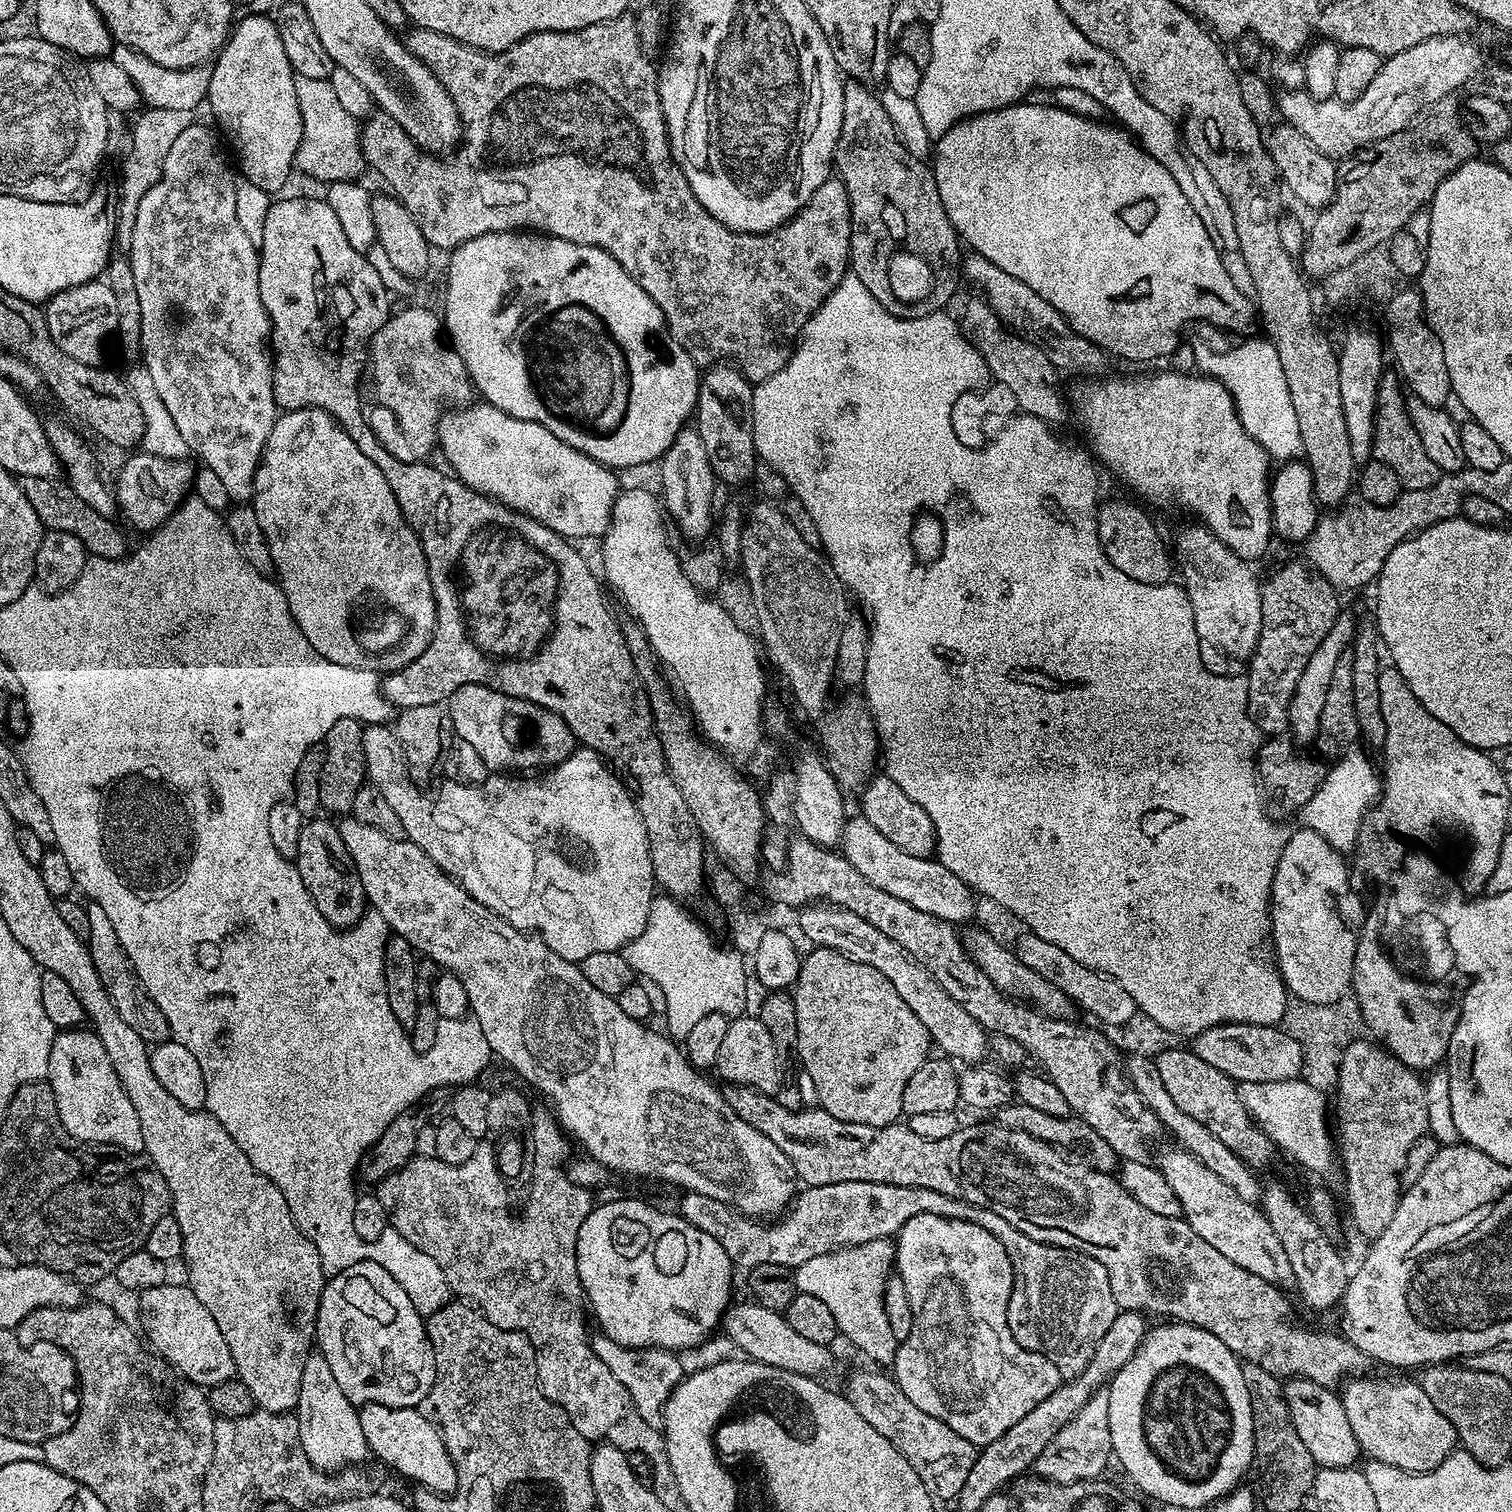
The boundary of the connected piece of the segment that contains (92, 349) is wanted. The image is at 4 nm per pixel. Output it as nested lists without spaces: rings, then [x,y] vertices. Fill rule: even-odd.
[[[100,278],[86,282],[82,286],[74,286],[70,290],[62,290],[54,294],[43,305],[46,326],[50,330],[50,338],[62,350],[62,354],[70,354],[74,362],[103,365],[104,347],[116,335],[118,326],[118,298],[114,298],[114,290]]]

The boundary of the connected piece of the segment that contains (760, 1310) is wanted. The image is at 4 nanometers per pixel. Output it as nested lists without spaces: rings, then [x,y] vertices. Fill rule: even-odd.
[[[755,1302],[747,1303],[733,1303],[724,1313],[722,1321],[722,1332],[744,1351],[741,1353],[747,1359],[813,1378],[824,1378],[824,1375],[835,1366],[836,1360],[831,1352],[833,1349],[829,1345],[809,1342],[808,1339],[802,1338],[802,1334],[798,1334],[790,1326],[787,1315],[766,1310],[766,1306]]]

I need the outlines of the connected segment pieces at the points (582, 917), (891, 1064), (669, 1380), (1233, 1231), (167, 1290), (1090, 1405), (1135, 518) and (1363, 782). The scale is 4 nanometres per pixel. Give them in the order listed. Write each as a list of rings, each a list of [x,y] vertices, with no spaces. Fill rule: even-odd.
[[[382,724],[365,727],[362,734],[362,750],[366,754],[368,767],[367,783],[373,784],[378,794],[382,794],[382,798],[386,798],[386,803],[394,809],[394,814],[398,814],[405,837],[411,840],[414,846],[421,848],[446,875],[465,888],[475,900],[482,902],[482,906],[510,922],[510,926],[514,926],[519,932],[533,933],[544,940],[546,946],[554,950],[554,954],[562,954],[562,958],[579,962],[590,958],[590,954],[620,952],[630,941],[638,938],[642,930],[646,930],[650,906],[658,892],[654,866],[650,862],[650,842],[646,838],[646,826],[642,823],[642,814],[638,814],[638,806],[623,779],[593,748],[577,747],[576,751],[570,754],[570,758],[552,765],[543,774],[492,774],[483,784],[448,782],[443,785],[445,788],[440,788],[437,792],[424,792],[428,790],[409,778],[402,746],[391,727]]]
[[[813,947],[811,951],[809,956],[807,953],[800,961],[800,973],[794,985],[792,1001],[794,1010],[798,1014],[798,1042],[794,1052],[795,1055],[800,1055],[801,1065],[799,1067],[806,1074],[810,1074],[810,1079],[814,1082],[816,1104],[823,1108],[826,1114],[834,1114],[834,1118],[838,1118],[842,1122],[854,1122],[871,1128],[895,1124],[902,1116],[902,1093],[906,1090],[906,1082],[910,1082],[914,1070],[918,1070],[918,1066],[922,1066],[922,1062],[929,1059],[930,1056],[930,1052],[928,1052],[930,1041],[926,1026],[922,1026],[922,1022],[918,1022],[918,1014],[914,1014],[914,1010],[910,1010],[910,1006],[906,1006],[906,1002],[902,1002],[902,998],[898,998],[898,990],[894,990],[894,986],[890,986],[890,978],[886,978],[880,971],[874,970],[874,966],[866,966],[866,962],[851,960],[850,957],[843,956],[841,952],[835,952],[833,948]]]
[[[596,1334],[592,1336],[592,1349],[606,1366],[614,1373],[614,1378],[626,1386],[638,1414],[642,1414],[642,1422],[651,1428],[663,1429],[664,1404],[672,1391],[678,1387],[686,1375],[686,1367],[679,1360],[675,1351],[667,1348],[631,1348],[612,1341],[609,1336]]]
[[[1171,1146],[1160,1156],[1158,1169],[1174,1190],[1174,1198],[1180,1203],[1183,1219],[1205,1242],[1210,1242],[1214,1250],[1230,1258],[1242,1270],[1250,1270],[1250,1274],[1258,1274],[1267,1284],[1277,1286],[1293,1283],[1290,1258],[1286,1258],[1286,1250],[1282,1250],[1282,1242],[1278,1242],[1270,1222],[1256,1204],[1246,1202],[1239,1194],[1230,1190],[1214,1170],[1206,1170],[1206,1166],[1194,1154],[1185,1152],[1179,1146]]]
[[[169,1282],[139,1293],[140,1308],[144,1311],[145,1333],[143,1332],[143,1335],[146,1340],[146,1335],[148,1335],[147,1343],[154,1349],[155,1355],[159,1356],[161,1360],[168,1361],[181,1377],[207,1390],[218,1386],[218,1382],[226,1382],[236,1376],[234,1358],[230,1358],[230,1346],[226,1346],[226,1338],[222,1338],[222,1330],[218,1330],[218,1322],[214,1322],[210,1310],[206,1310],[206,1306],[202,1306],[202,1302],[198,1302],[198,1298],[194,1298],[191,1288],[183,1283],[180,1284]]]
[[[1103,1387],[1093,1394],[1086,1406],[1082,1406],[1082,1410],[1078,1410],[1078,1414],[1074,1414],[1074,1418],[1070,1418],[1070,1422],[1066,1422],[1066,1426],[1062,1426],[1062,1430],[1058,1430],[1058,1434],[1054,1434],[1050,1446],[1046,1446],[1042,1454],[1038,1454],[1034,1472],[1041,1480],[1053,1480],[1059,1484],[1094,1480],[1105,1475],[1104,1467],[1113,1456],[1110,1438],[1110,1398],[1107,1387]]]
[[[1108,500],[1097,507],[1096,529],[1100,545],[1106,558],[1110,558],[1122,574],[1143,584],[1167,584],[1174,576],[1174,560],[1169,545],[1168,548],[1164,545],[1155,522],[1139,508],[1139,503],[1136,504],[1128,500]]]
[[[1349,751],[1341,759],[1345,760],[1340,764],[1340,780],[1325,779],[1322,790],[1313,794],[1302,809],[1303,823],[1322,834],[1326,842],[1330,842],[1330,846],[1334,846],[1341,854],[1351,853],[1355,849],[1363,816],[1376,804],[1382,791],[1381,777],[1377,769],[1376,772],[1372,769],[1367,756],[1369,753],[1356,751]]]

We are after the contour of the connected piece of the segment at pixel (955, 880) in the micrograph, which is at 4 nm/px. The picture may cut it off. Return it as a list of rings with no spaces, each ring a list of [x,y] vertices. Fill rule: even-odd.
[[[853,816],[853,820],[851,817],[844,826],[842,854],[868,882],[873,883],[878,890],[900,898],[902,902],[907,902],[910,906],[915,906],[918,910],[954,926],[971,918],[975,898],[973,889],[956,874],[951,873],[934,858],[920,859],[916,855],[906,854],[906,850],[898,850],[898,846],[894,846],[890,838],[874,830],[874,826],[870,826],[864,816]]]

